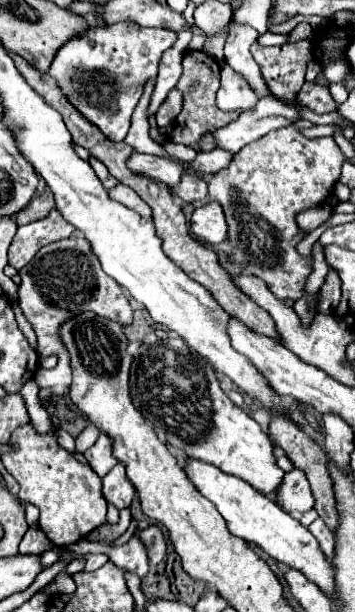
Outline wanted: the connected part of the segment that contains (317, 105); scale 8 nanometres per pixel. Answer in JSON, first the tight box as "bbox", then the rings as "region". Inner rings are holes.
{"bbox":[296,81,338,115],"region":[[[306,81],[302,85],[302,89],[298,91],[296,101],[308,109],[312,109],[318,115],[330,113],[330,111],[338,111],[338,103],[334,101],[334,97],[330,95],[328,87],[318,83],[318,81]]]}

